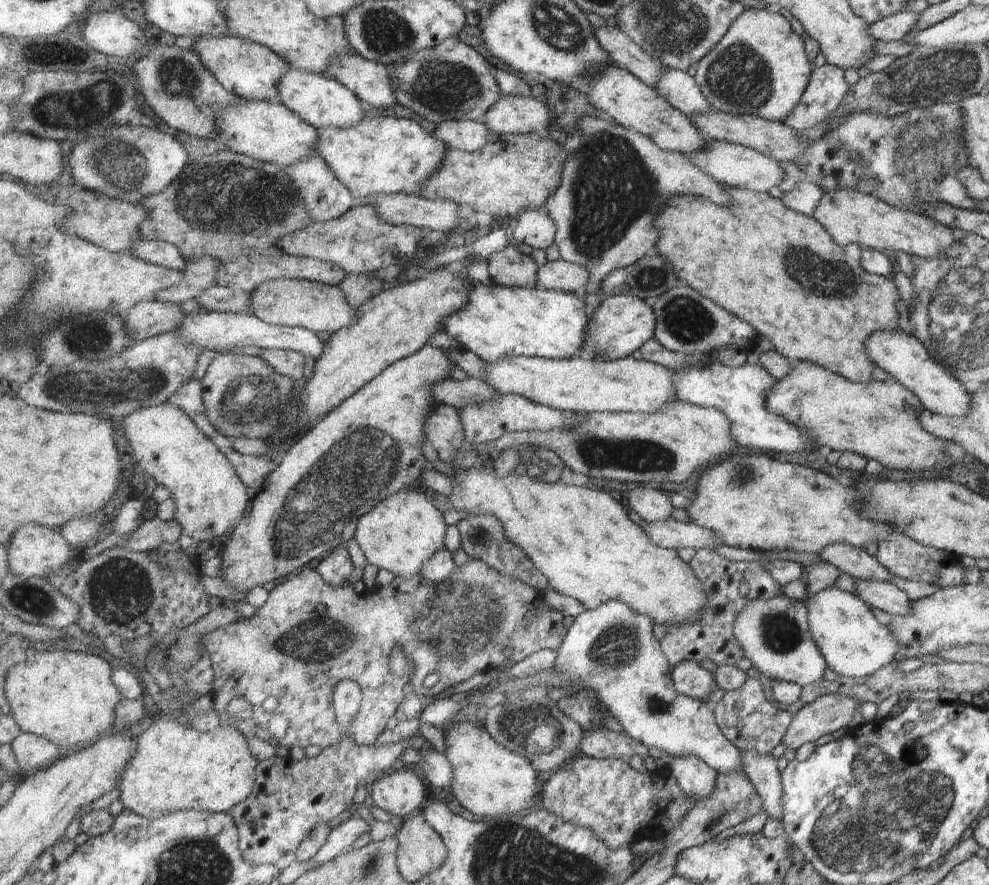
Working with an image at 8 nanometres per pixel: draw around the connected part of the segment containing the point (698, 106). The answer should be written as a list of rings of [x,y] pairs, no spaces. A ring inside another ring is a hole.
[[[671,69],[661,74],[661,82],[653,84],[659,96],[663,96],[667,102],[671,102],[675,108],[685,115],[707,114],[713,108],[703,97],[697,86],[697,80],[689,76],[685,71]]]

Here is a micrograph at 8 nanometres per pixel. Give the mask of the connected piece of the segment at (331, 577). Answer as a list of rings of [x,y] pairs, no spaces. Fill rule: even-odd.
[[[346,545],[337,546],[317,567],[325,582],[333,586],[345,586],[355,570]]]

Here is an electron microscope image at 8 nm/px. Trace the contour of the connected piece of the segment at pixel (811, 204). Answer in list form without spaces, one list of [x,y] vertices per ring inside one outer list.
[[[797,179],[793,188],[789,192],[783,193],[780,202],[786,208],[812,218],[813,210],[815,210],[815,206],[822,196],[822,190],[815,183]]]

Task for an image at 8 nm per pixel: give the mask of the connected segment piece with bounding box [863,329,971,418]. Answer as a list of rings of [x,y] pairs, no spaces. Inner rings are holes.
[[[900,329],[893,332],[879,330],[869,334],[869,338],[865,338],[863,350],[876,367],[886,371],[903,388],[913,392],[919,398],[923,409],[949,418],[961,418],[967,414],[971,393],[967,392],[966,386],[955,380],[953,374],[949,374],[943,365],[929,358],[924,344],[914,337],[902,333]]]

